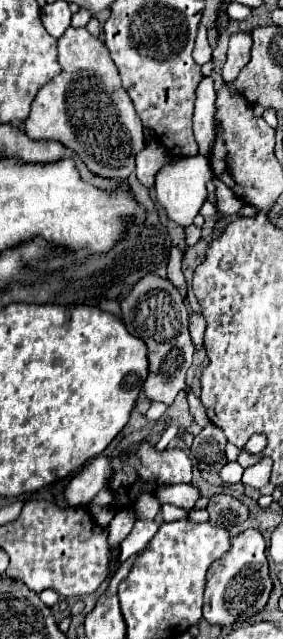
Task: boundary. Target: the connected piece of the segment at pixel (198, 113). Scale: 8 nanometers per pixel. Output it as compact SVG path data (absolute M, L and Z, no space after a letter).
M204 77L196 89L196 109L194 109L194 137L200 147L200 155L208 157L216 141L216 91L212 77Z

